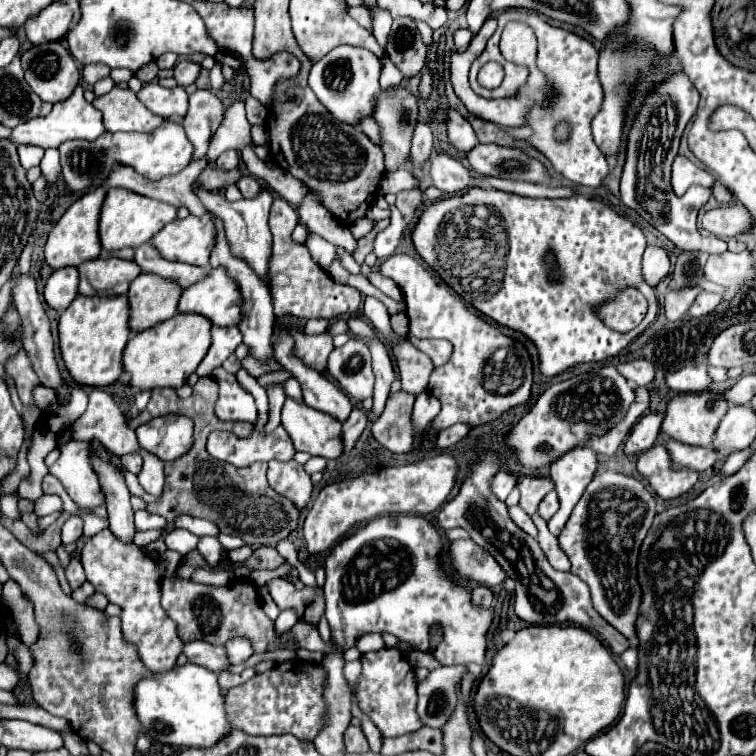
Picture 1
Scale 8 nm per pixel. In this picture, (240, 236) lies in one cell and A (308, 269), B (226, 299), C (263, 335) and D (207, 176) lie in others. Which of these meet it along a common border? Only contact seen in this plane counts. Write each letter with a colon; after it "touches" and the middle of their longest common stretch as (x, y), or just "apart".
A: touches (271, 242)
B: apart
C: touches (239, 256)
D: touches (207, 190)

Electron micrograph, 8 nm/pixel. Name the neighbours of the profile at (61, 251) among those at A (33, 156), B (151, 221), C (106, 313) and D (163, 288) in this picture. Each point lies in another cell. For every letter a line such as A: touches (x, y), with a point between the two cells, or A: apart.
A: apart
B: touches (99, 220)
C: apart
D: apart

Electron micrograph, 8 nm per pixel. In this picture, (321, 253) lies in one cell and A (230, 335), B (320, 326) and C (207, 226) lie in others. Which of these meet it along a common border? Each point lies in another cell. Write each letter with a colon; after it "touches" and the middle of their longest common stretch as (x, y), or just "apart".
A: apart
B: apart
C: apart

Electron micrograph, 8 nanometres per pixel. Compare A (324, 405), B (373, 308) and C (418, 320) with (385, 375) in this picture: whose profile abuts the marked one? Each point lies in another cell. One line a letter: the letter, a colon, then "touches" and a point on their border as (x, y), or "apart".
A: apart
B: touches (384, 341)
C: apart

